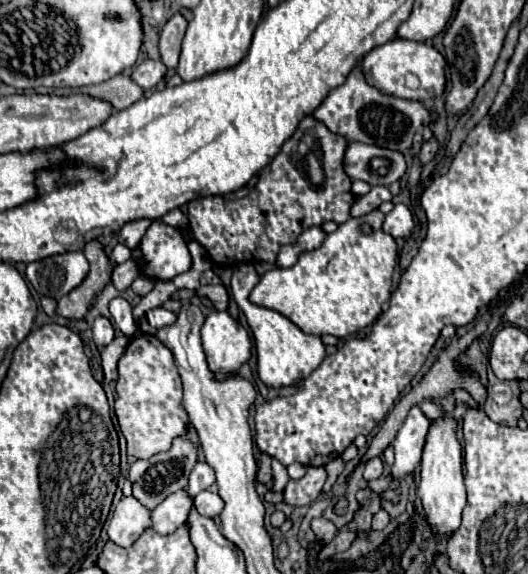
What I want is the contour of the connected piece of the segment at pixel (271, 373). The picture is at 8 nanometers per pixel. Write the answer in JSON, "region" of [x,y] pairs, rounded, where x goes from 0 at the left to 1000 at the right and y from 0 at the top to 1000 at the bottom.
{"region":[[[453,460],[441,470],[438,505],[441,505],[441,516],[453,530],[453,537],[460,540],[472,568],[475,568],[475,578],[483,589],[483,606],[487,606],[487,624],[491,624],[491,659],[506,672],[517,672],[517,676],[555,672],[563,662],[581,659],[612,631],[616,603],[612,603],[604,585],[578,582],[536,547],[475,530],[472,512],[479,505],[479,498],[487,495],[487,488],[491,488],[491,481],[475,460]]]}

